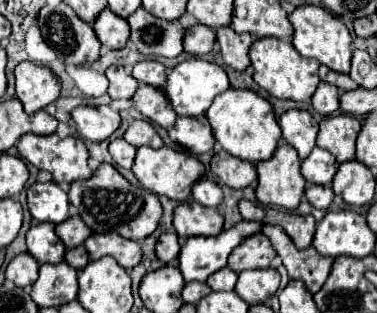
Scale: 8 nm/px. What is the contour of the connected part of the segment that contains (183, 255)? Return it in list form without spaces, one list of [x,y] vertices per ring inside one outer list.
[[[238,222],[234,228],[220,232],[218,236],[192,236],[180,250],[180,272],[186,282],[206,282],[210,274],[226,266],[230,252],[242,242],[242,238],[260,232],[258,222]]]

